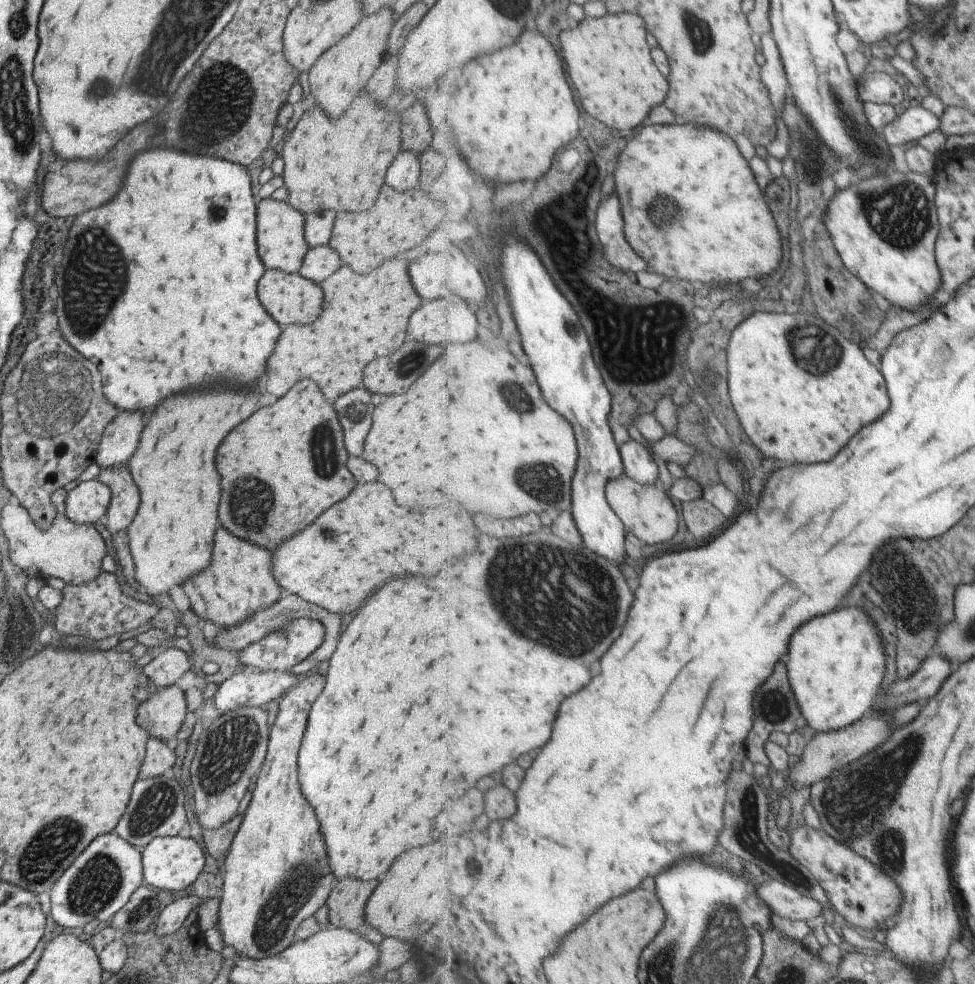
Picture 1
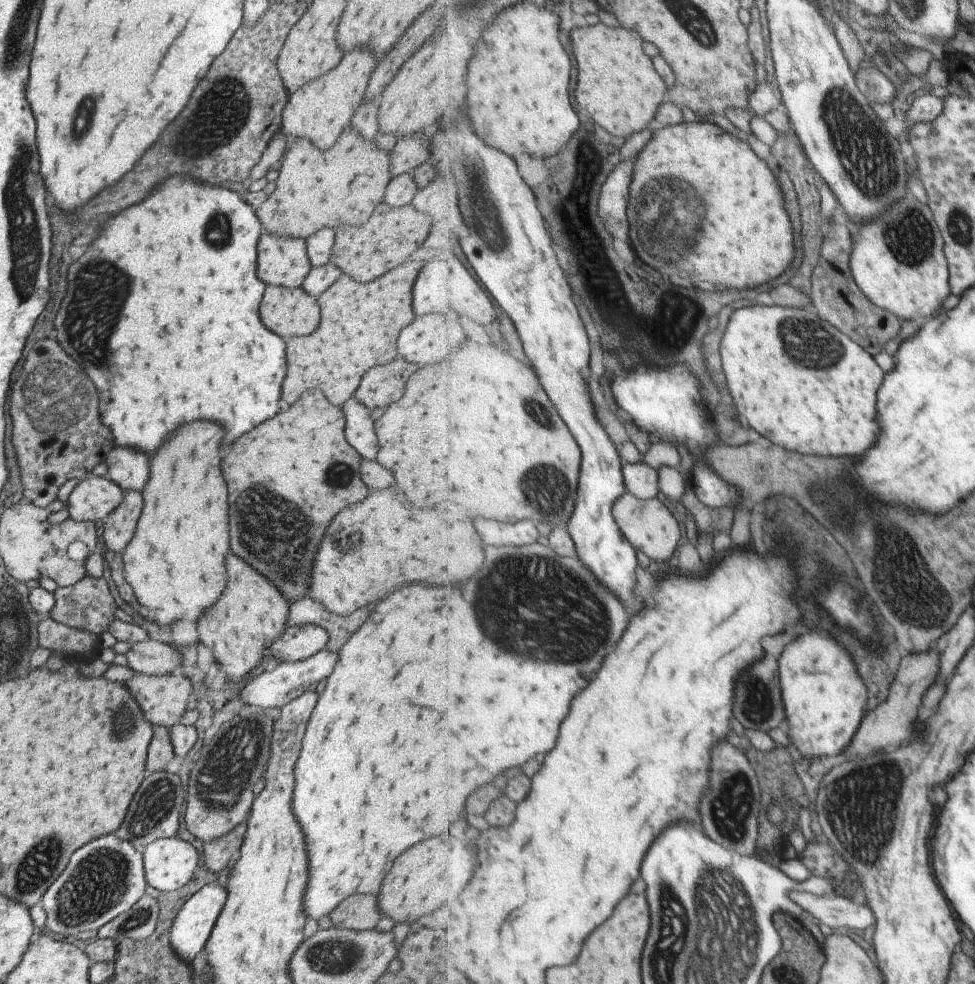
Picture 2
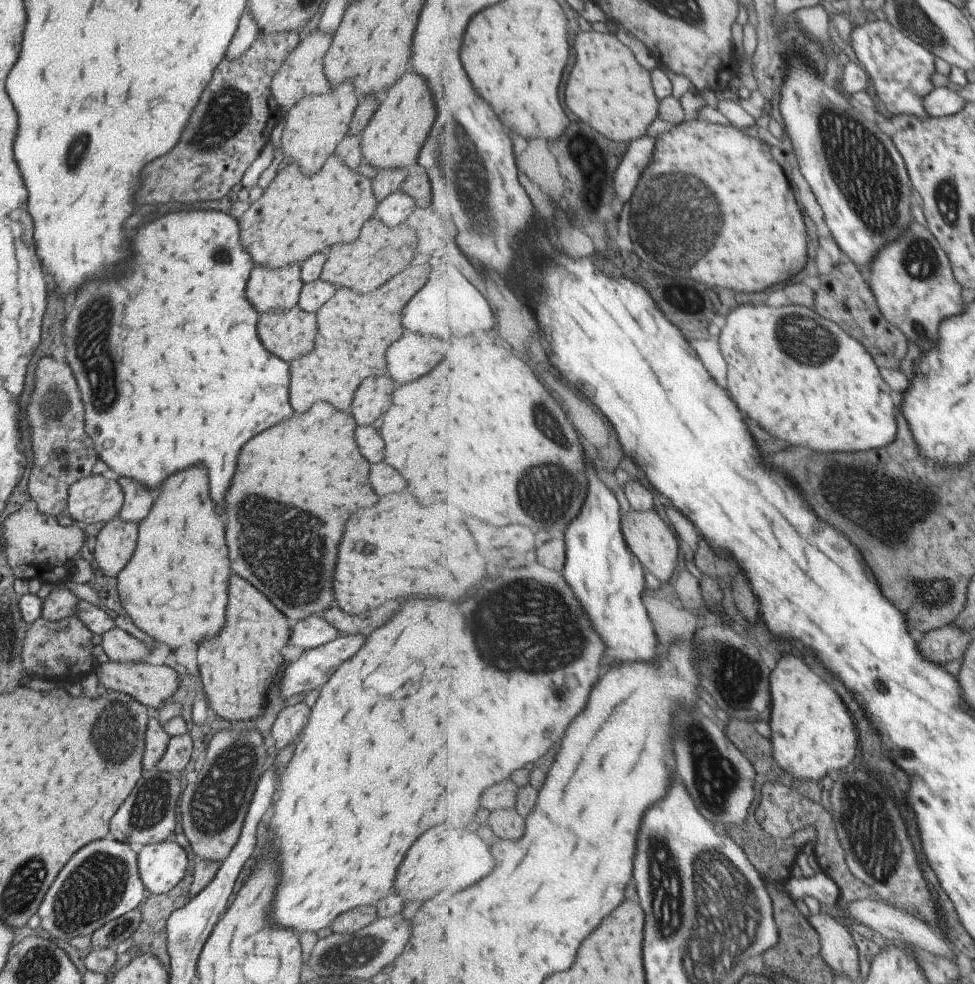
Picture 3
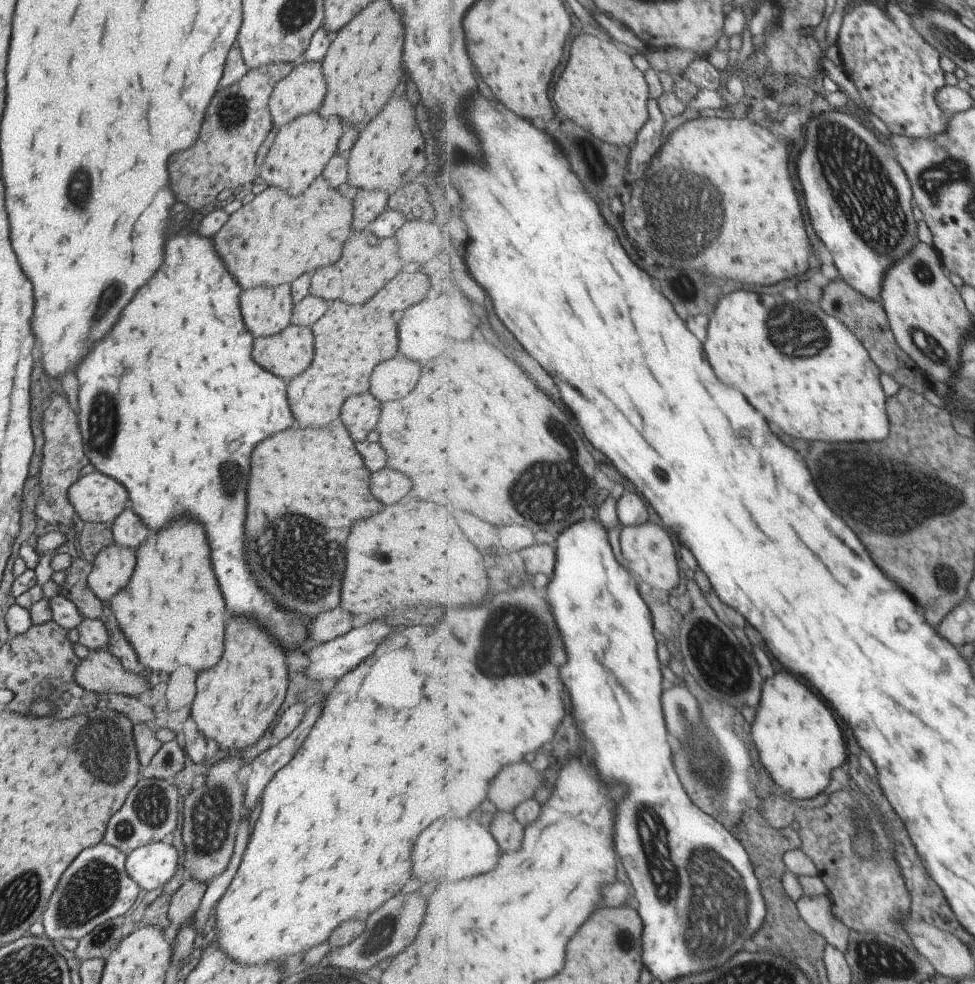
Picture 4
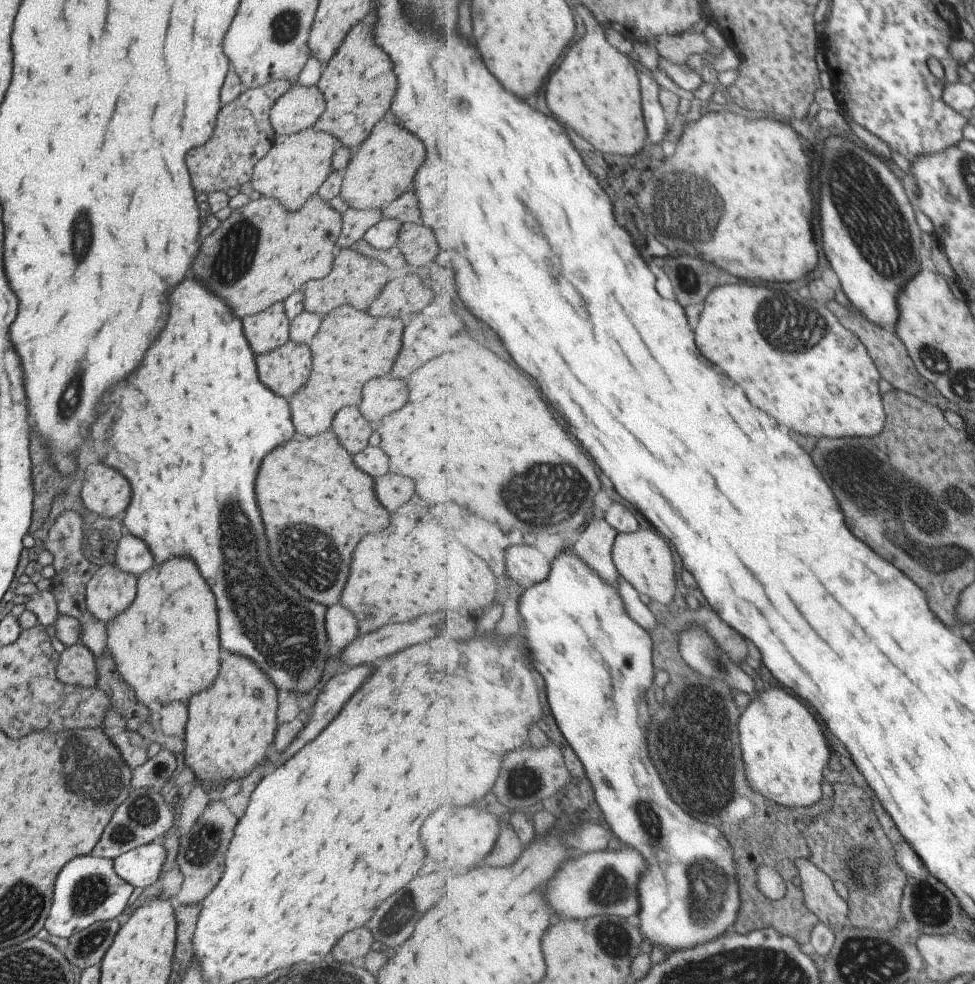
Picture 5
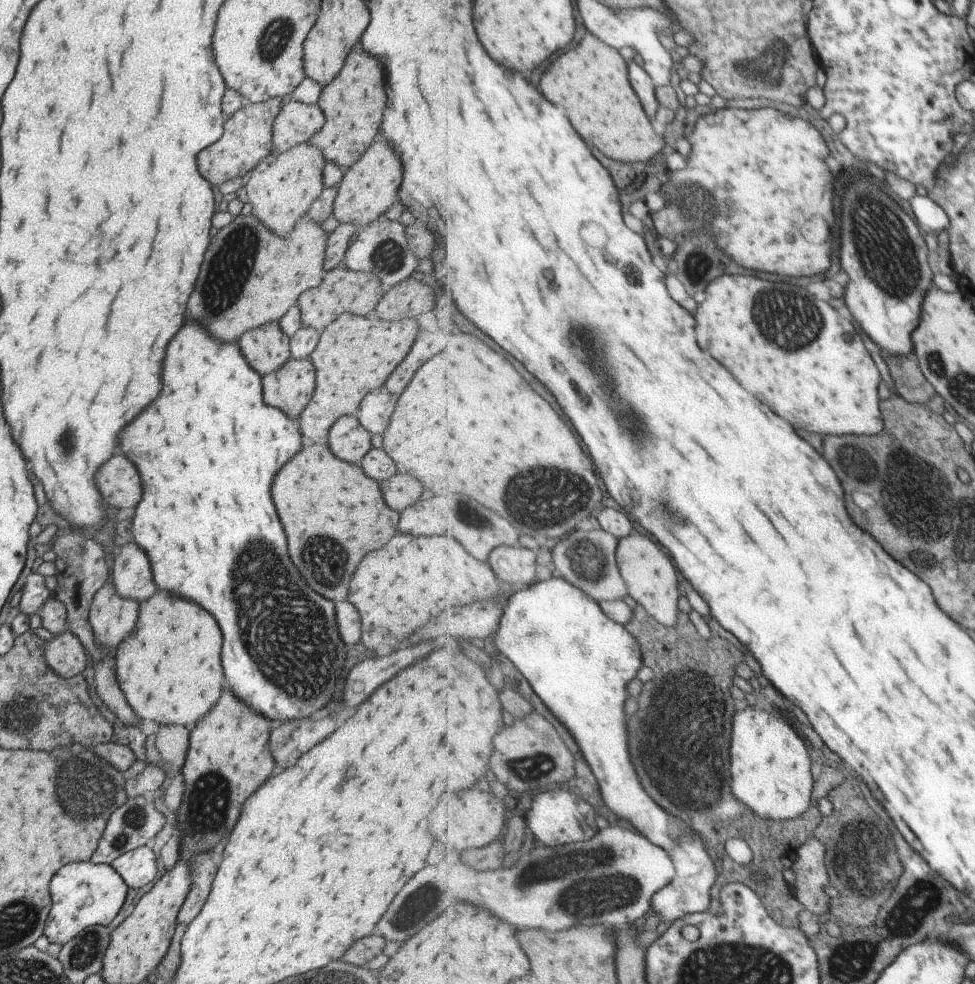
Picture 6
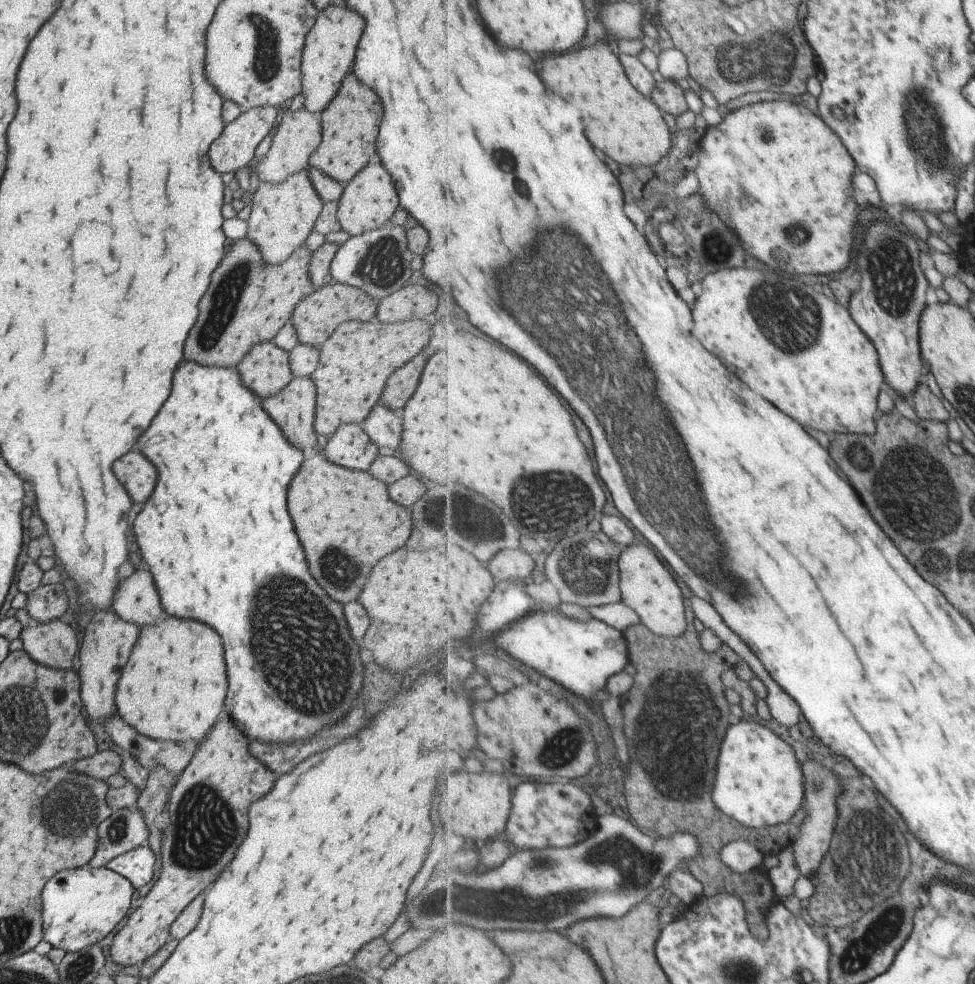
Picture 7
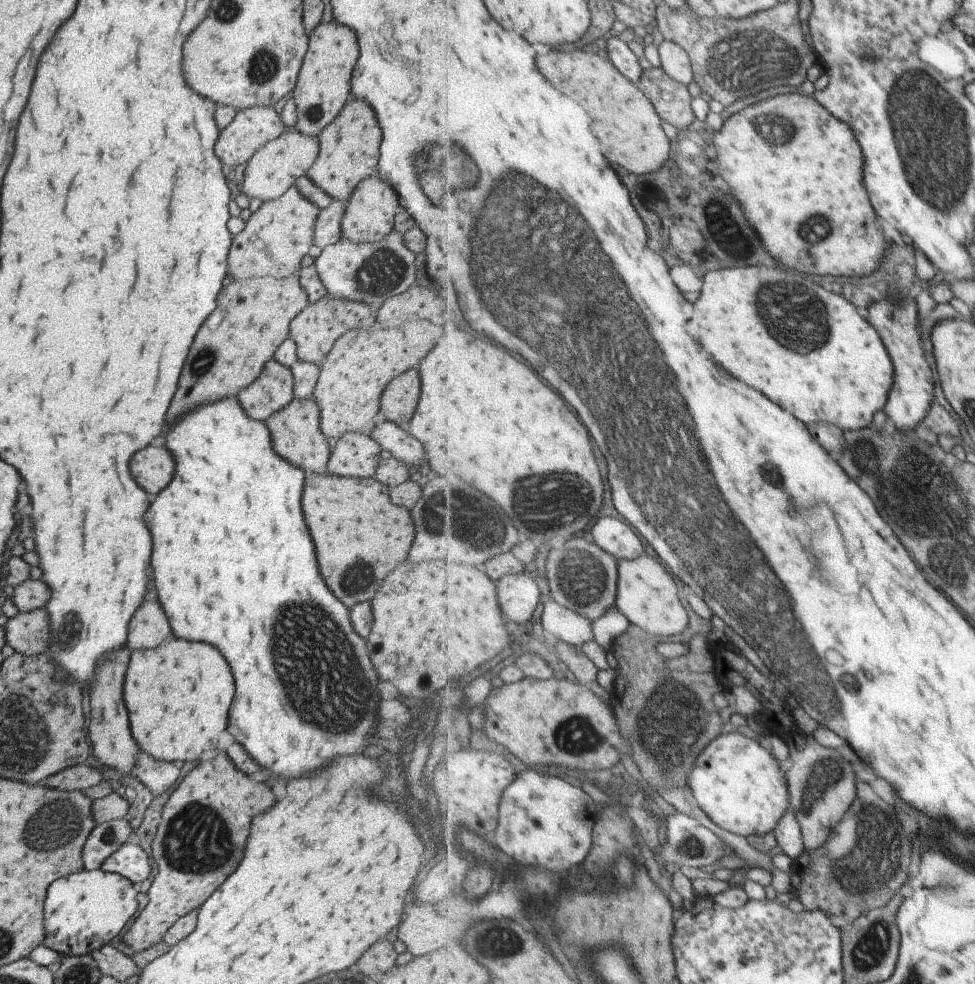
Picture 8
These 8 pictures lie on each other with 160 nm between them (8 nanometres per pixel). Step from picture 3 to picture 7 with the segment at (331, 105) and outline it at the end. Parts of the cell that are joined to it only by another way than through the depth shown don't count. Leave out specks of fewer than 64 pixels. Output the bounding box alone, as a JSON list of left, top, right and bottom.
[247,168,322,265]

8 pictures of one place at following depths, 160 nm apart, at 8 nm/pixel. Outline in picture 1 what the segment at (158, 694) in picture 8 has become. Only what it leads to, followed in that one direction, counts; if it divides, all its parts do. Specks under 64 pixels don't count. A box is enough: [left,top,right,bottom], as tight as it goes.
[127,388,259,595]

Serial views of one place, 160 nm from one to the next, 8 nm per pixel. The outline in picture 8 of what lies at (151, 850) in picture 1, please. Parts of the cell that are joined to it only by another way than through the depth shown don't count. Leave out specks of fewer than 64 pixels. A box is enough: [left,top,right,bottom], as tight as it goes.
[100,842,151,886]

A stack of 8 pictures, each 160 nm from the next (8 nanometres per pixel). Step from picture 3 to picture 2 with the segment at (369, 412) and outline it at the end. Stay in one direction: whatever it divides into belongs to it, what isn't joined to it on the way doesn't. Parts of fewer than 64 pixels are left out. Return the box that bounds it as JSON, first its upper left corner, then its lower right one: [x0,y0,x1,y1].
[355,358,417,408]

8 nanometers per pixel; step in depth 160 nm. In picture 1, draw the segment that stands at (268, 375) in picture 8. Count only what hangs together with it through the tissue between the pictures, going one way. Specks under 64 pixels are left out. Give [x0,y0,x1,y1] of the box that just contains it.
[256,197,306,273]

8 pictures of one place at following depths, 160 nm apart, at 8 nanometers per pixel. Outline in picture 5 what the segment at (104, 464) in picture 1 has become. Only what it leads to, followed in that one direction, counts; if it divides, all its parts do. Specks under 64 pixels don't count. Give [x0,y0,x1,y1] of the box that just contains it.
[113,530,153,578]

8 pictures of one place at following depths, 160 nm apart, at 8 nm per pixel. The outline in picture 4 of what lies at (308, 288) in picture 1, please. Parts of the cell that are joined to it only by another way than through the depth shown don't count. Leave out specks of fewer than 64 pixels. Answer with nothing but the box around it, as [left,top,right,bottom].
[253,326,313,380]

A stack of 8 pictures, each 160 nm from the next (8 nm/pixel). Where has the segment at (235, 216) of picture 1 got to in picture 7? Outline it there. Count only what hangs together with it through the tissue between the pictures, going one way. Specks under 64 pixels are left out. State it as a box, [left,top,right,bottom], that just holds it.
[133,362,361,742]

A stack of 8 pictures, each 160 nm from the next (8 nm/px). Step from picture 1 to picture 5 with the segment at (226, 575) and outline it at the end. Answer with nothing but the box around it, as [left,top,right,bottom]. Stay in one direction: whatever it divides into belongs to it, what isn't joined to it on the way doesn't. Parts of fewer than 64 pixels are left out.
[182,654,277,790]

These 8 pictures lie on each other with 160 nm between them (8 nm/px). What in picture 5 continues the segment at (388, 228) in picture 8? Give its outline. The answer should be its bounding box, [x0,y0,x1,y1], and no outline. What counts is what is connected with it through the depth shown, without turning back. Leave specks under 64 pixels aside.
[339,120,423,209]

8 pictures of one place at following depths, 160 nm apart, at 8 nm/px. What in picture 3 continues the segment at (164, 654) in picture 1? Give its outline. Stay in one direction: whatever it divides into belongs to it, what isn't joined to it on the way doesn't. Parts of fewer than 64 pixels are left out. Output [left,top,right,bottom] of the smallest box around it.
[101,627,152,663]

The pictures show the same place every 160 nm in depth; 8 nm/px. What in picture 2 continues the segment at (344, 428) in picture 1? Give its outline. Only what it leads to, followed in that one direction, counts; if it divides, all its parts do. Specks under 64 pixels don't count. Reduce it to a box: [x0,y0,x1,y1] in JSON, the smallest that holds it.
[341,400,377,458]

